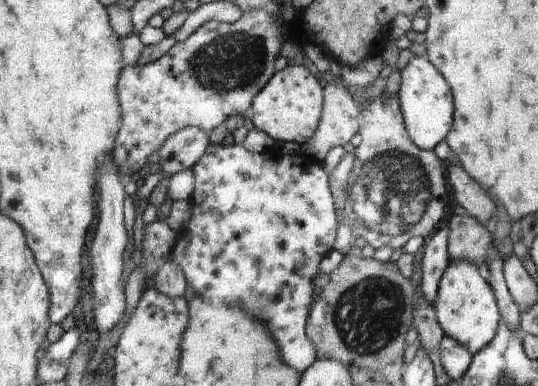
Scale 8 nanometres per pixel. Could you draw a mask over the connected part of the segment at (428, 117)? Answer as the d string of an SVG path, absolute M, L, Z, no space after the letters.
M413 55L410 62L400 71L401 82L398 98L401 99L401 112L405 118L406 130L414 142L422 149L432 150L438 142L449 136L456 108L453 90L445 76L436 70L432 63L423 57Z

